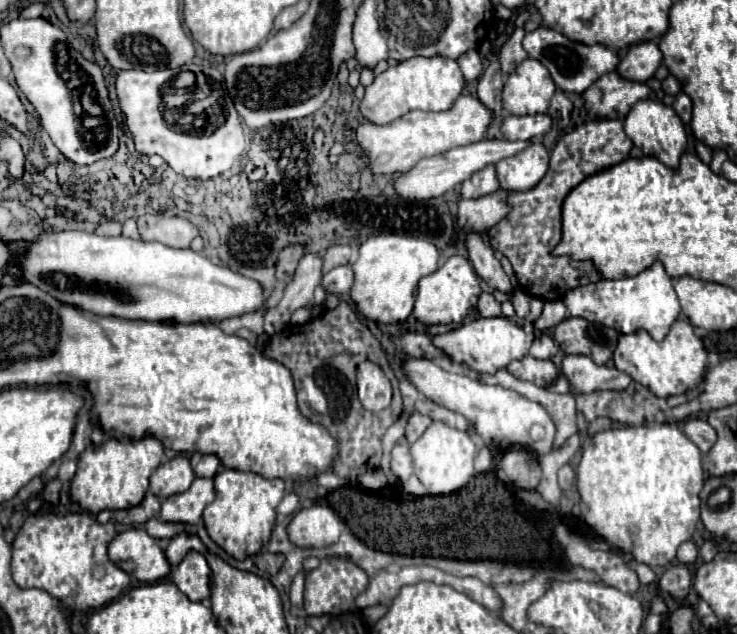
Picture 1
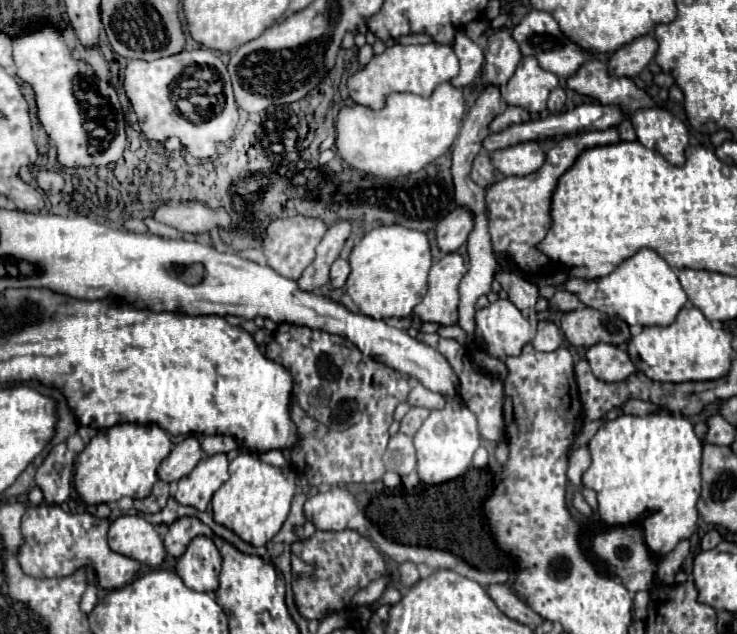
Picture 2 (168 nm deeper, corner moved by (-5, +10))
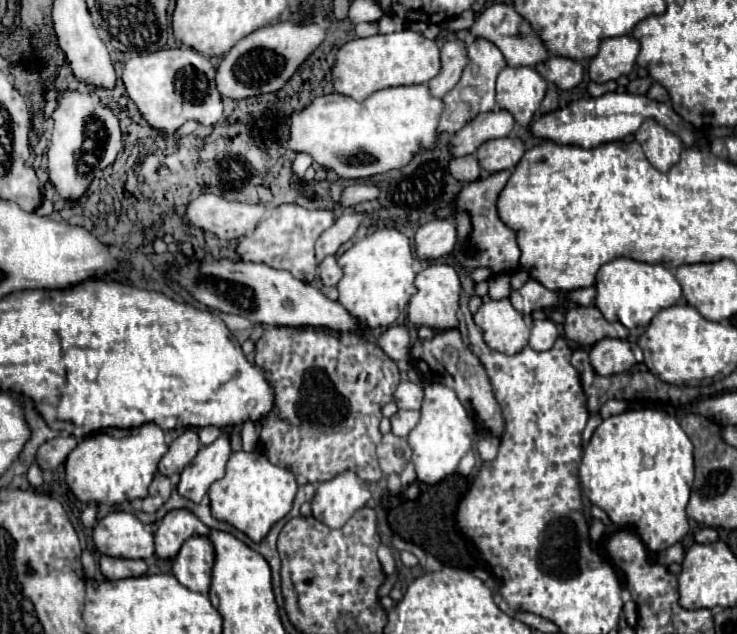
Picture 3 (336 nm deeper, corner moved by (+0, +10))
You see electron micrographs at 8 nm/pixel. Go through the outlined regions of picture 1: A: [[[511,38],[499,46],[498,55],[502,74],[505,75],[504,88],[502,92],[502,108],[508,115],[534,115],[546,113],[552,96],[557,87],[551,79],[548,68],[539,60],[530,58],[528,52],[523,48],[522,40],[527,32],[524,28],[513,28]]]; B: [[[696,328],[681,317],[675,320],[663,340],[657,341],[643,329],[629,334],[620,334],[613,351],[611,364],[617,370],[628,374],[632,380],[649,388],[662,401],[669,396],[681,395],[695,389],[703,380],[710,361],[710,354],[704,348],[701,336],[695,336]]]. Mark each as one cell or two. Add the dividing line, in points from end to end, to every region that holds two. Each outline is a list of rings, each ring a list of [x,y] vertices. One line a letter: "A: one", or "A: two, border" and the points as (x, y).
A: two, border (529, 58), (525, 58), (505, 76)
B: one

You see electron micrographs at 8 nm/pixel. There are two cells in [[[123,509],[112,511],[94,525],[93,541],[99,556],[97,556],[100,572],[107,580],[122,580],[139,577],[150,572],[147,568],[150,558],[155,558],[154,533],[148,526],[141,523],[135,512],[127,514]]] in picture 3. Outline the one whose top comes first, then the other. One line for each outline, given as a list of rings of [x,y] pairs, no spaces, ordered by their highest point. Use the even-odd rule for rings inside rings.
[[[122,510],[112,511],[102,520],[99,519],[94,525],[92,536],[98,554],[117,558],[140,559],[146,562],[151,561],[150,558],[155,558],[153,530],[150,529],[150,532],[147,532],[148,526],[141,523],[135,512],[132,511],[132,514],[127,514]]]
[[[97,556],[100,572],[107,580],[122,580],[139,577],[150,572],[149,562],[140,559],[117,558],[114,556]]]

